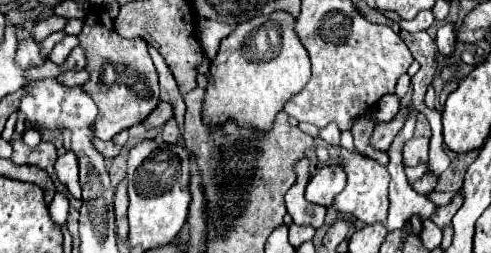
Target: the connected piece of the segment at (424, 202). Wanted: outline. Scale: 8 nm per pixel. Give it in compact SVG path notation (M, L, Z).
M410 108L408 120L404 124L404 128L398 132L398 136L394 138L388 154L390 154L390 212L388 212L388 220L386 220L386 228L388 230L398 230L404 228L404 222L410 216L420 216L422 220L428 220L434 212L436 212L436 204L432 204L432 200L428 198L428 194L418 194L406 180L404 174L404 164L402 164L402 146L408 138L412 138L414 134L414 122L416 122L416 110Z

